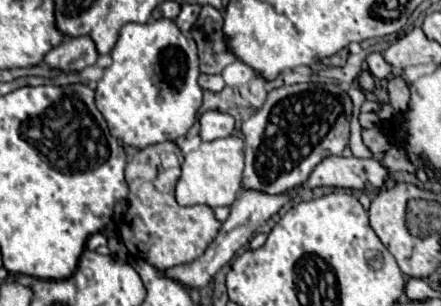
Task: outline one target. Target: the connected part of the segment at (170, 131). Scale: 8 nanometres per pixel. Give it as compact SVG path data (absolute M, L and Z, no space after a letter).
M172 19L150 23L126 23L112 49L112 65L104 69L96 89L96 107L104 115L112 137L126 145L148 147L174 141L188 133L196 117L180 117L172 109L158 109L160 89L156 85L198 85L198 49Z

